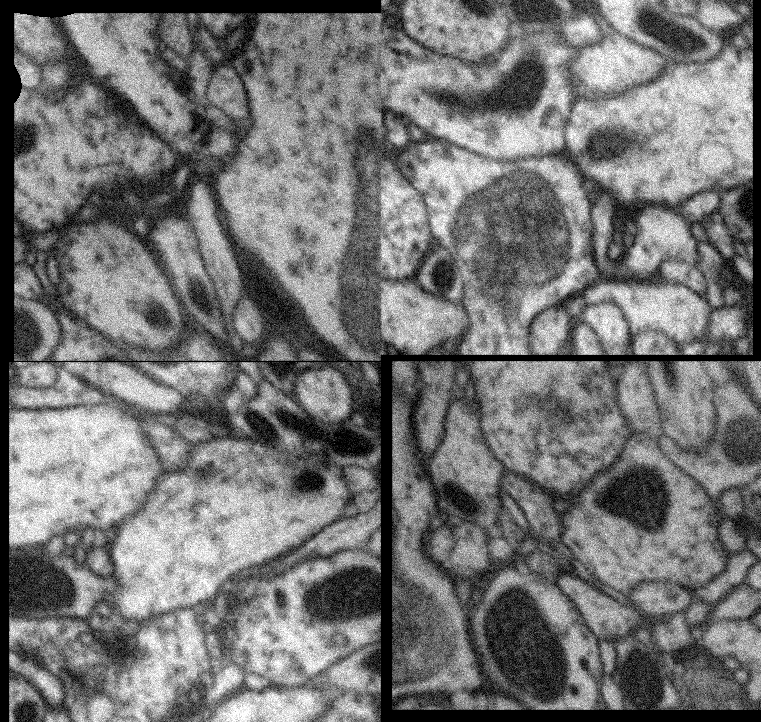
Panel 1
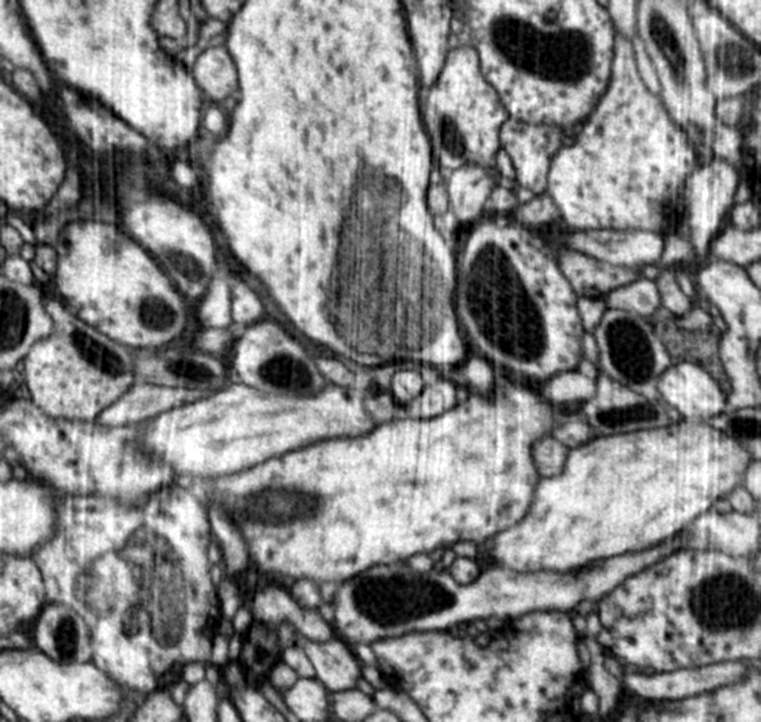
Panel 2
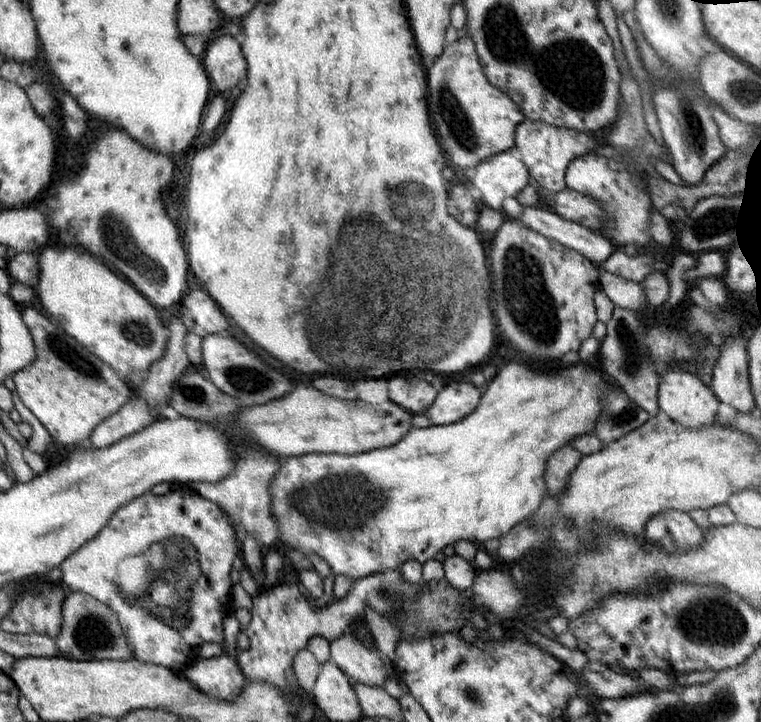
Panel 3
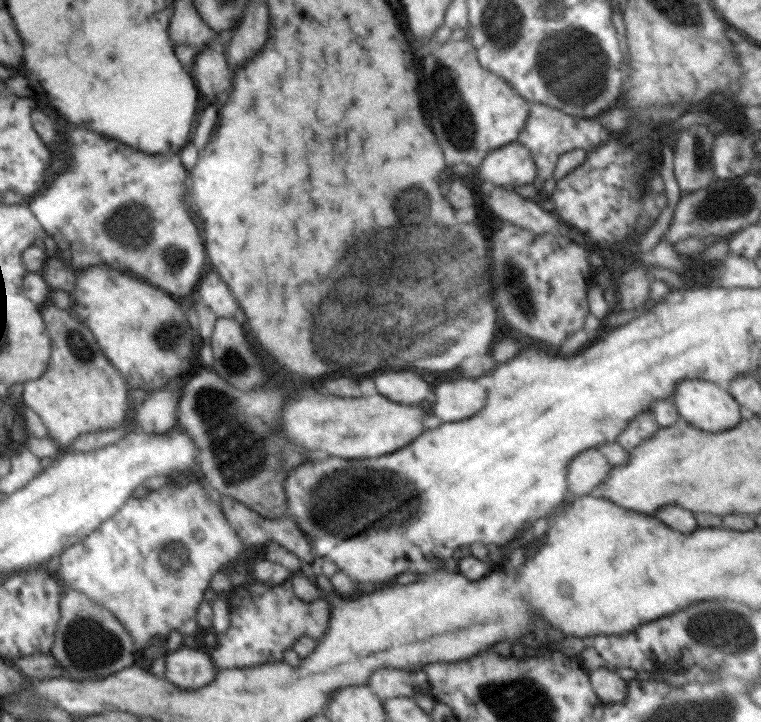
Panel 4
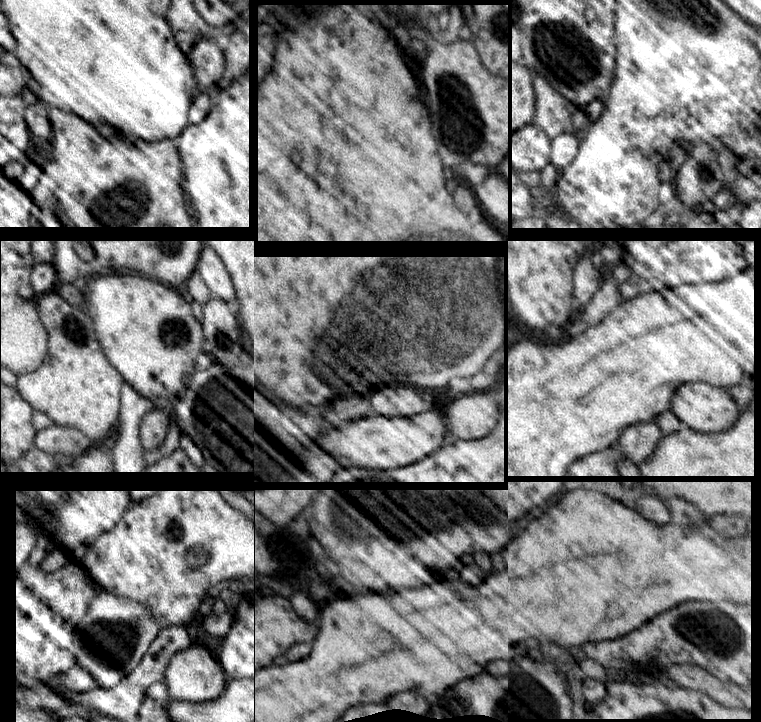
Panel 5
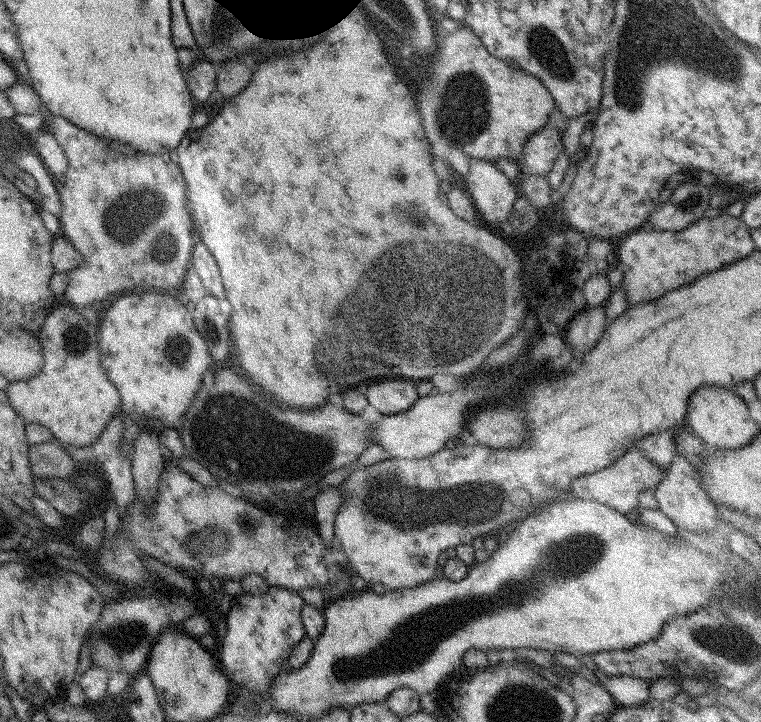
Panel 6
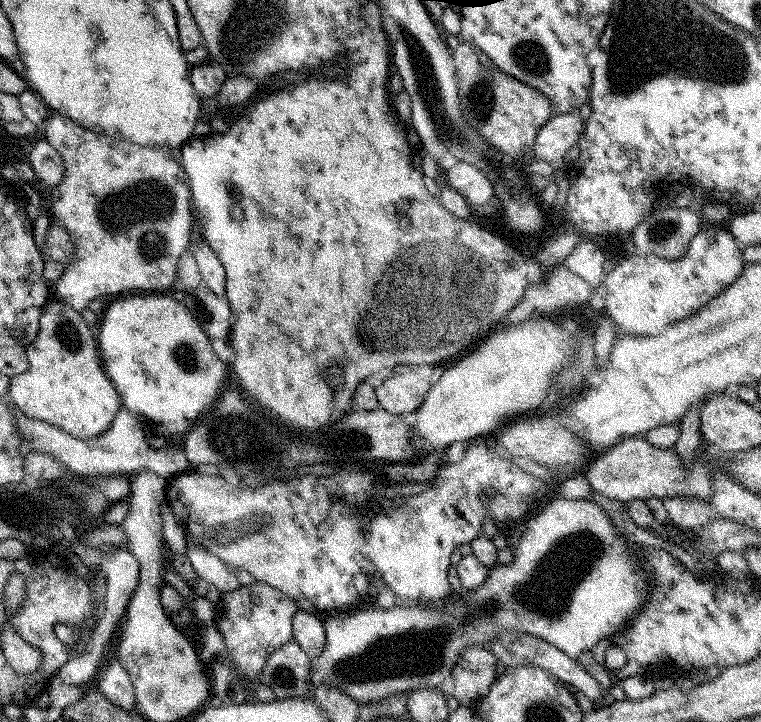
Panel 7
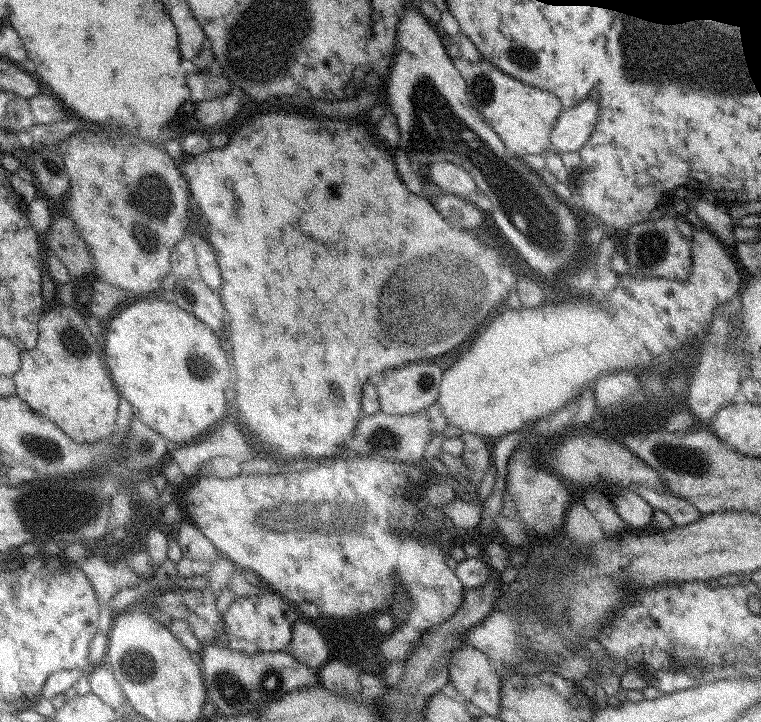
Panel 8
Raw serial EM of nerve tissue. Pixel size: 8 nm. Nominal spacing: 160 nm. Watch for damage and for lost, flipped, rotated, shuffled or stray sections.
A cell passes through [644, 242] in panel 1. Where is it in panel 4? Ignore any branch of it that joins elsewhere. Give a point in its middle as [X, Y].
[387, 684]

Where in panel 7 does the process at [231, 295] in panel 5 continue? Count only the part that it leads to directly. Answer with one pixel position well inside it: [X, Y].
[213, 273]

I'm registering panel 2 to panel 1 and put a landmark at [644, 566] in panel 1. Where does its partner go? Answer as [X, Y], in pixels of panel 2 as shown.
[626, 212]

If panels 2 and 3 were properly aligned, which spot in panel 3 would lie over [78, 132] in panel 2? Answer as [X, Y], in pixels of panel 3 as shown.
[82, 132]

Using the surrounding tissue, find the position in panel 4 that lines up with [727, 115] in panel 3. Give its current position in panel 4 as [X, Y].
[732, 98]

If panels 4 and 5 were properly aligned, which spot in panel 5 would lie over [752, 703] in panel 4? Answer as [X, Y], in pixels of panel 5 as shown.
[742, 700]

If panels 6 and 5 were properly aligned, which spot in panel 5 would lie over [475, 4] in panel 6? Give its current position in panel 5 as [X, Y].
[476, 19]

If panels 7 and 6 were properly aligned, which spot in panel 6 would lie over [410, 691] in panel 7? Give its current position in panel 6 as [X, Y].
[400, 689]

